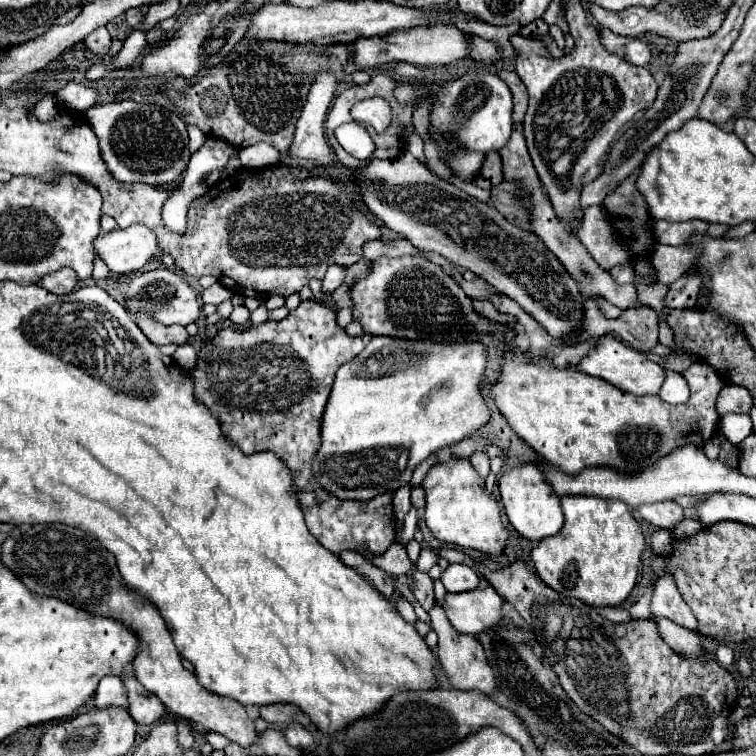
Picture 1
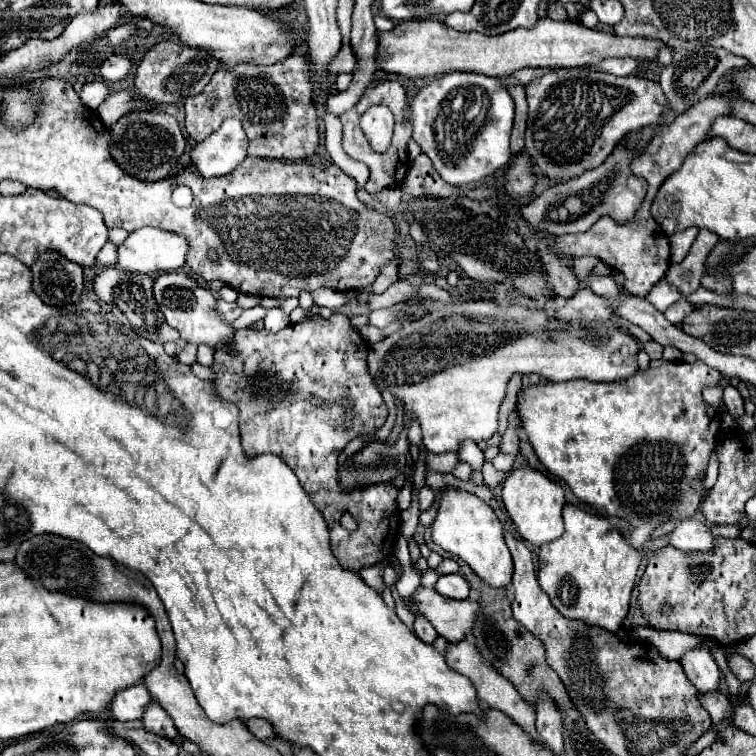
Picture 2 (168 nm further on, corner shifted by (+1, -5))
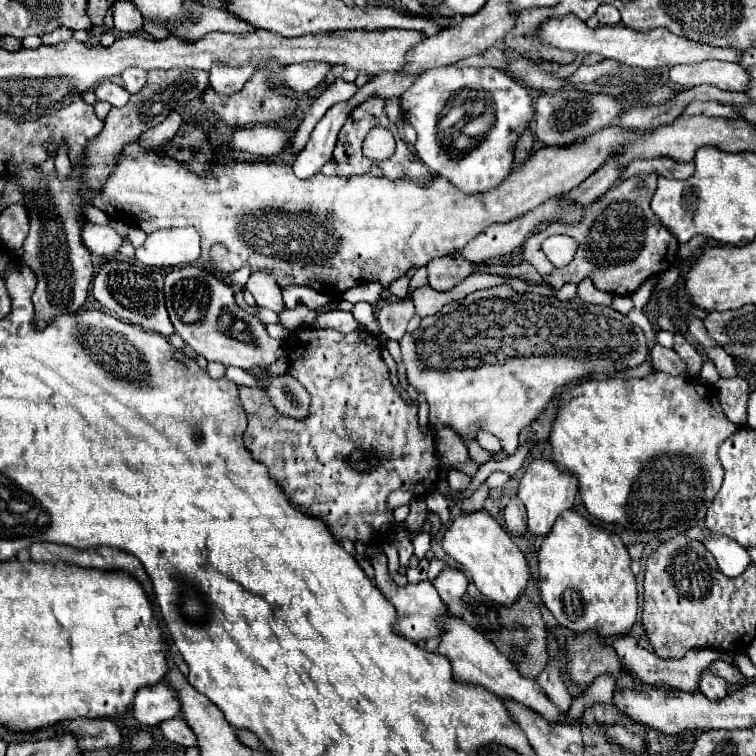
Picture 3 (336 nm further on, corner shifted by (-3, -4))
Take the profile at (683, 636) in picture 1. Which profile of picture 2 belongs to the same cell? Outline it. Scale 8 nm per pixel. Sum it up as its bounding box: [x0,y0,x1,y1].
[680,648,720,692]

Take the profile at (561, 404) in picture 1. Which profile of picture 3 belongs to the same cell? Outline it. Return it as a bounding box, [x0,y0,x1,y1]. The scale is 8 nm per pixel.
[550,373,736,543]

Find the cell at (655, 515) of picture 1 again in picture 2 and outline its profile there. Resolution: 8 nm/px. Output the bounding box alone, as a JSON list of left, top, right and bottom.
[666,520,714,550]

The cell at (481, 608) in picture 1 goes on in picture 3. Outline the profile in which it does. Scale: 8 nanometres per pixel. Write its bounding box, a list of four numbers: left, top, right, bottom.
[374,553,446,643]

